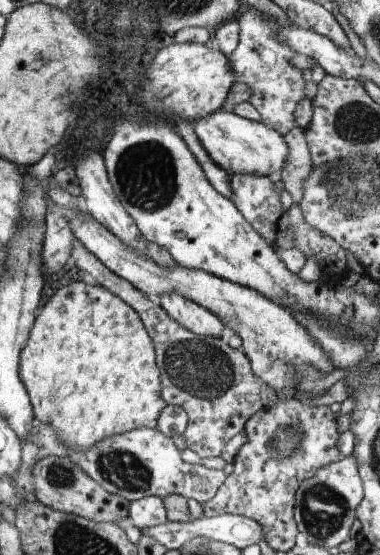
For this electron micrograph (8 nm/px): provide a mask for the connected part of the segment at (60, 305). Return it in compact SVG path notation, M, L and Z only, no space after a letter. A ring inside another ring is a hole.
M83 281L71 282L68 286L59 288L43 307L42 314L36 318L30 336L27 338L26 346L20 355L20 378L28 390L36 423L49 424L54 429L51 435L55 435L57 440L63 442L68 449L75 450L94 447L96 443L102 442L104 439L114 435L123 435L136 429L156 429L158 419L165 409L165 402L162 398L162 383L160 371L157 362L155 362L153 344L154 340L150 337L146 326L143 326L138 313L130 305L127 305L121 297L111 293L109 289L102 285L90 286Z

